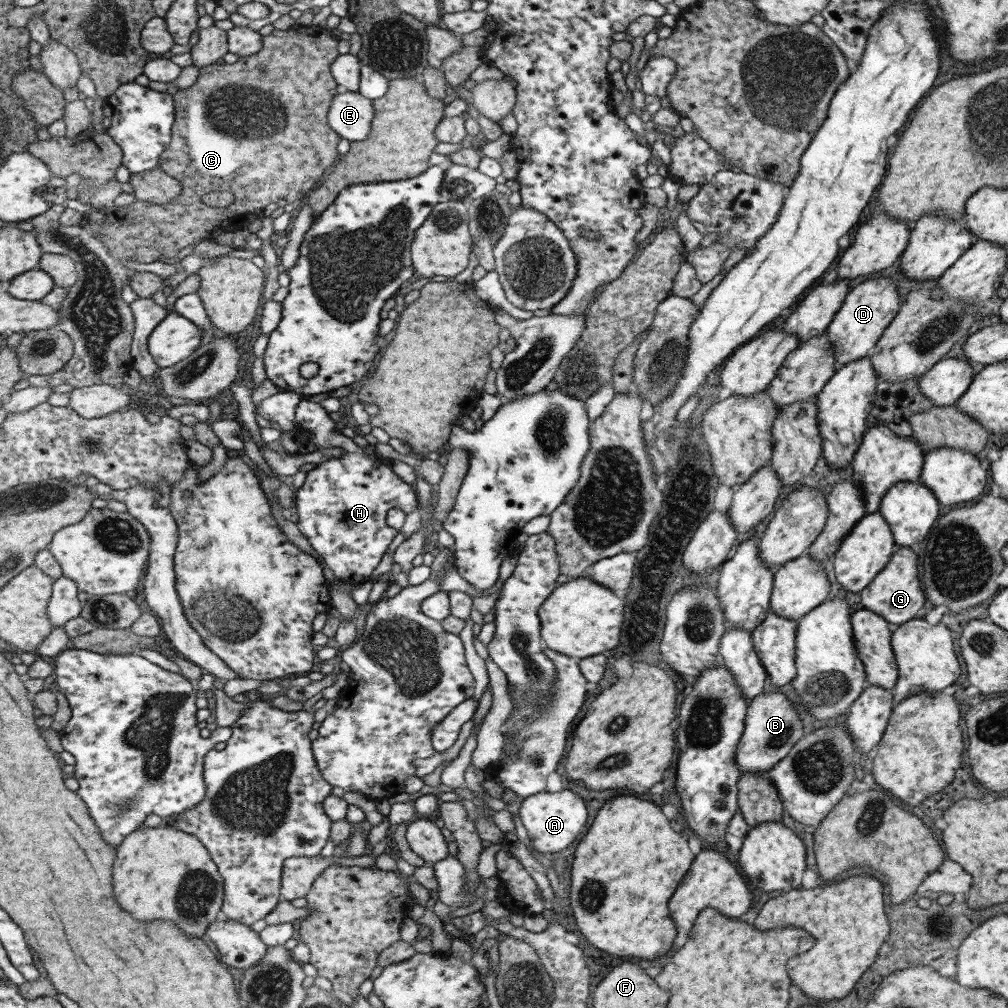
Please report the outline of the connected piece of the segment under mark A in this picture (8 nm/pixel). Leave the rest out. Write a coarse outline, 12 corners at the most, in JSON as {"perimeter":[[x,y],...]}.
{"perimeter":[[569,790],[519,804],[532,847],[555,856],[579,836],[585,804]]}

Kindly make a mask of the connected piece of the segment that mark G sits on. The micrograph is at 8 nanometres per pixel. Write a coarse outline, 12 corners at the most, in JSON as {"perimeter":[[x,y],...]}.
{"perimeter":[[896,547],[857,593],[892,627],[916,618],[926,598],[917,556]]}

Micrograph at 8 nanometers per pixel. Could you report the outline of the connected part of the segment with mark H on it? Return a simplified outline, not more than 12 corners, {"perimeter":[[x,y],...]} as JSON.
{"perimeter":[[301,398],[296,435],[341,448],[305,473],[296,526],[339,581],[369,578],[387,510],[419,508],[371,458]]}

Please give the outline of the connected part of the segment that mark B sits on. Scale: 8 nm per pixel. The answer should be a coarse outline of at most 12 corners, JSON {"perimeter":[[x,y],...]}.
{"perimeter":[[783,693],[748,701],[740,774],[765,774],[802,734]]}

